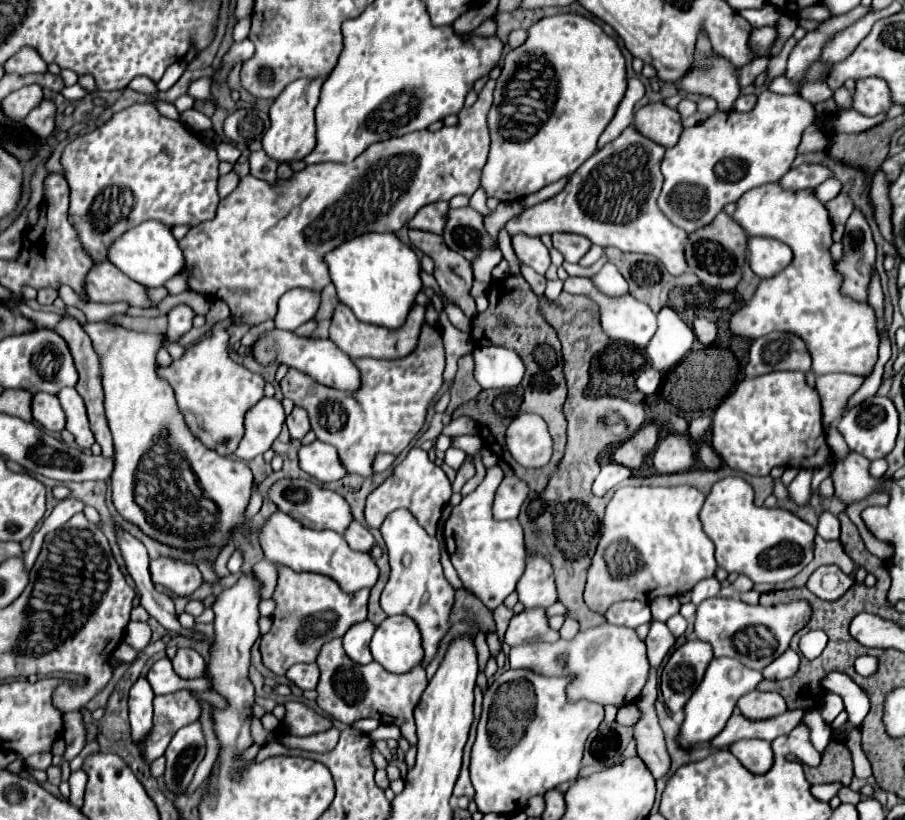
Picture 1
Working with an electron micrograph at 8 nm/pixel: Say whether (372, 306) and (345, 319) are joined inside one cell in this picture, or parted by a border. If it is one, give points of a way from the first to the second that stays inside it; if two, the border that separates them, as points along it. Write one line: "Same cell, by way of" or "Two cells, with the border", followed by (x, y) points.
Two cells, with the border (339, 302), (345, 303), (345, 306), (348, 306), (361, 322), (392, 329), (400, 328), (405, 323), (405, 318), (407, 318), (416, 302)

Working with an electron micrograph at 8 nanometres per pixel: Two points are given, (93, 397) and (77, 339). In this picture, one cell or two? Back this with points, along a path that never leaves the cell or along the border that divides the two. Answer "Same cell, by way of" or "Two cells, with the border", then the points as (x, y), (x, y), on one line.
Same cell, by way of (80, 360)

